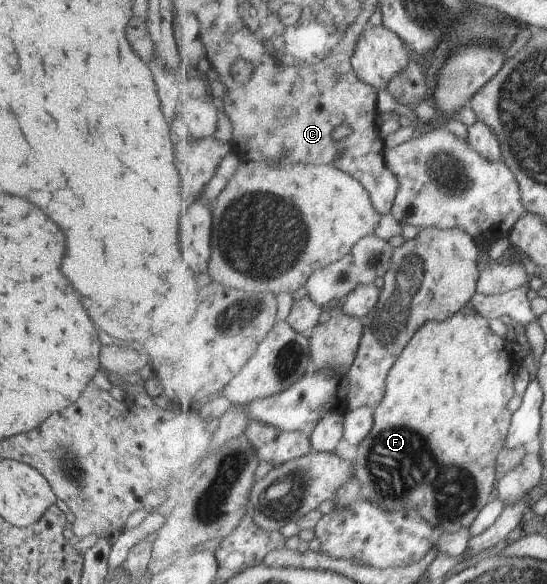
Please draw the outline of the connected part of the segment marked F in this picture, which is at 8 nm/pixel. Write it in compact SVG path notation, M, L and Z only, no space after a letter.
M470 304L457 312L452 318L440 321L428 321L408 343L398 362L392 367L387 378L387 394L375 409L375 423L370 434L357 447L357 456L353 461L354 476L361 484L361 499L373 502L388 512L416 509L434 529L443 532L459 533L472 526L482 508L492 500L494 484L500 476L497 474L496 461L500 451L506 446L506 438L511 430L513 412L509 409L514 396L514 374L509 354L502 354L506 348L506 339L490 330L488 319L482 316Z

